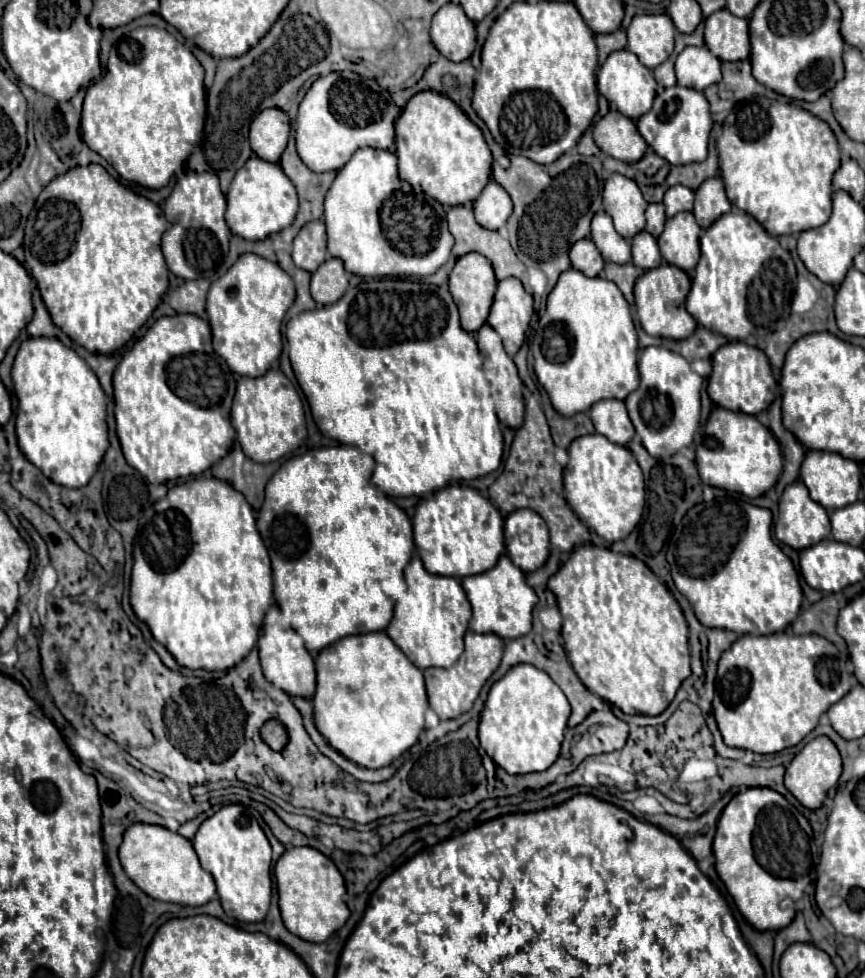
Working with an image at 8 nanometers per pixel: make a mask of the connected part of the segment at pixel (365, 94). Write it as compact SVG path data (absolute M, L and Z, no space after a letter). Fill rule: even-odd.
M350 71L330 73L314 81L300 103L296 119L296 149L308 169L316 173L338 171L360 147L392 149L394 121L400 107L390 99L374 79L360 77Z

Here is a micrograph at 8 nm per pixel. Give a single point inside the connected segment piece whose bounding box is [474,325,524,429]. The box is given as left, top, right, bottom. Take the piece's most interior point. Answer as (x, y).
(501, 371)

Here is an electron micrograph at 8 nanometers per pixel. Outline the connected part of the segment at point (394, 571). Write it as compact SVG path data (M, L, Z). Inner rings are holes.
M340 445L340 447L322 447L311 449L303 455L288 459L268 481L266 485L266 499L264 509L258 511L258 531L262 533L262 539L266 543L266 549L272 559L272 577L274 577L274 599L284 615L284 619L290 623L290 627L302 637L308 651L320 651L326 645L346 637L346 635L358 635L358 633L372 633L372 631L384 631L394 615L394 599L386 593L386 589L406 589L404 570L410 563L414 541L412 541L412 523L408 515L394 505L372 481L372 457L362 453L358 447L352 445Z

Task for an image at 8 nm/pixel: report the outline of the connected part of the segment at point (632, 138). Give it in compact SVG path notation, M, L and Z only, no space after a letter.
M608 111L608 115L594 125L594 141L606 155L628 165L638 163L648 149L636 123L618 111Z

